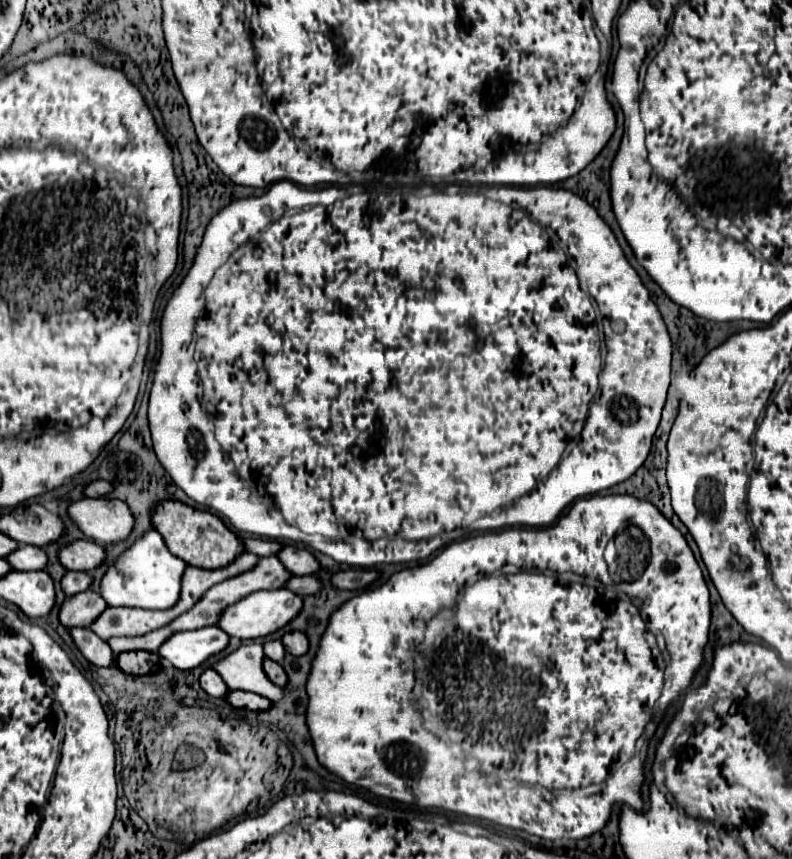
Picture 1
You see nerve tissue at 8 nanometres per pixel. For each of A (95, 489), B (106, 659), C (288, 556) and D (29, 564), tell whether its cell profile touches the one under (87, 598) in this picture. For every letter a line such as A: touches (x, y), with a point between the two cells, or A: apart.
A: apart
B: touches (79, 627)
C: apart
D: apart

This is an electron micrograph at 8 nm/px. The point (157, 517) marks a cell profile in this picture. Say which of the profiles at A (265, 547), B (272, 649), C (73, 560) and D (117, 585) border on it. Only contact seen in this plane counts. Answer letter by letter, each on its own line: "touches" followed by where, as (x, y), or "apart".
A: touches (242, 545)
B: apart
C: apart
D: touches (167, 547)

